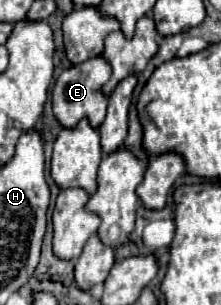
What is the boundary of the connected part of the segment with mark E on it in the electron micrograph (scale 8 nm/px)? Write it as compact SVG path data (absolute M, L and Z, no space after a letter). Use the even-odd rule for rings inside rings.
M93 57L93 59L87 59L85 63L65 69L57 77L51 93L51 105L53 105L53 115L57 123L65 129L73 129L81 119L87 119L91 127L99 129L107 111L107 97L101 93L101 87L103 83L109 81L109 77L111 77L111 67L103 57Z

